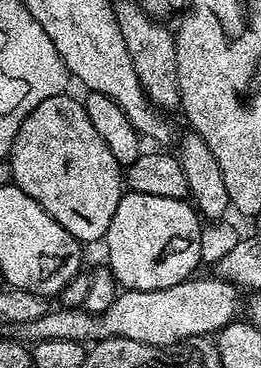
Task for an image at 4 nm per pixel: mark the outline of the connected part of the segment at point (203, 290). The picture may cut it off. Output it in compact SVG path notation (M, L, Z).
M188 278L180 285L168 285L168 289L123 290L115 294L108 309L97 313L85 309L73 311L70 307L63 311L50 309L44 317L36 317L36 321L17 324L16 331L26 341L76 341L86 345L91 341L115 338L140 341L149 347L174 349L188 339L213 336L235 322L239 288L228 280L198 278Z

